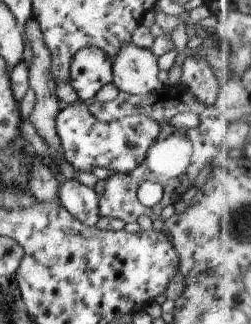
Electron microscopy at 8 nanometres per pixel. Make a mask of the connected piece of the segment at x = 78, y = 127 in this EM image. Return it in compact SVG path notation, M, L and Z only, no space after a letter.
M79 100L62 105L56 123L63 156L76 172L93 172L95 168L107 168L116 174L130 173L145 162L147 151L160 131L160 124L156 120L149 115L137 115L133 111L116 121L97 120L89 112L89 103Z

